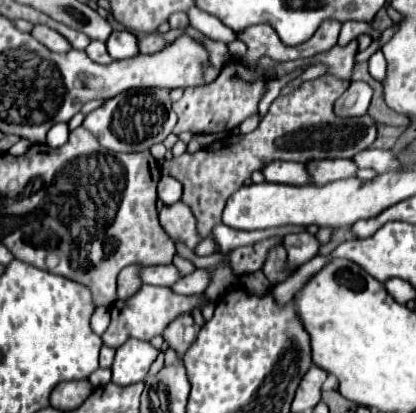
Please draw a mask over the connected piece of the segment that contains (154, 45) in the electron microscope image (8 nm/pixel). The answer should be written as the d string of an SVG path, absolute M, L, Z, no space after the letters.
M154 32L154 34L144 36L138 42L138 46L140 46L140 54L154 54L154 52L160 52L166 46L166 42L164 42L164 38L158 32Z

